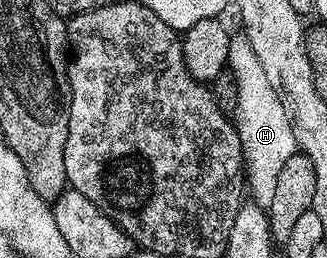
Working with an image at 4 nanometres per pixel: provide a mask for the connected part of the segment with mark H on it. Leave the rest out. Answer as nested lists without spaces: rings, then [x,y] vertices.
[[[244,34],[234,35],[229,41],[228,71],[235,74],[235,82],[239,86],[235,127],[241,135],[241,149],[245,155],[247,192],[252,203],[265,210],[275,194],[279,174],[283,174],[283,166],[287,166],[287,158],[298,155],[297,136],[293,132],[293,121],[289,119],[287,110],[283,110],[283,102],[279,102],[279,94],[271,90],[267,73]]]

